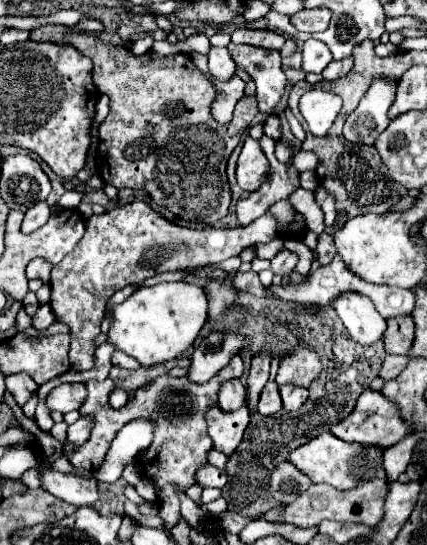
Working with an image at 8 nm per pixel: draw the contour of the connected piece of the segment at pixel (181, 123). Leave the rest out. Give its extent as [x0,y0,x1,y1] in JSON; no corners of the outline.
[31,24,259,224]

